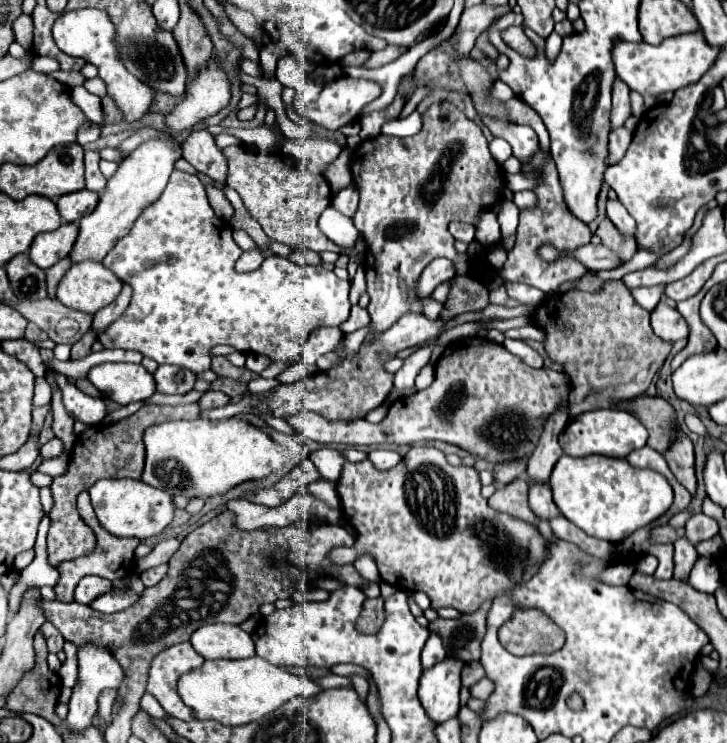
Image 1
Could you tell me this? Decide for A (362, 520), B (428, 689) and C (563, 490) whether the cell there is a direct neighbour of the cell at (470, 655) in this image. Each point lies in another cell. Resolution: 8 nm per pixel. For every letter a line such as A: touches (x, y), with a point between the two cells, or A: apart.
A: touches (478, 607)
B: touches (456, 659)
C: apart

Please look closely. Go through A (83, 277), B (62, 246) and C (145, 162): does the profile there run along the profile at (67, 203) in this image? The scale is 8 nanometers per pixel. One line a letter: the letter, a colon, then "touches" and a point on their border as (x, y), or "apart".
A: apart
B: touches (71, 221)
C: touches (93, 210)

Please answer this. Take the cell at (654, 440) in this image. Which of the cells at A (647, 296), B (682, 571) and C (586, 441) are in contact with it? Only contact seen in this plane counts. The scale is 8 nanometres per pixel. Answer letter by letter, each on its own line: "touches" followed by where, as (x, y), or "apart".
A: apart
B: apart
C: touches (641, 423)

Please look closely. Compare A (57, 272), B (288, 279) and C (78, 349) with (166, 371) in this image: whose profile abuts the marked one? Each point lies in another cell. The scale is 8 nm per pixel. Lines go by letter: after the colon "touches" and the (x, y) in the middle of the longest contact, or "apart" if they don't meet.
A: apart
B: touches (179, 367)
C: apart

